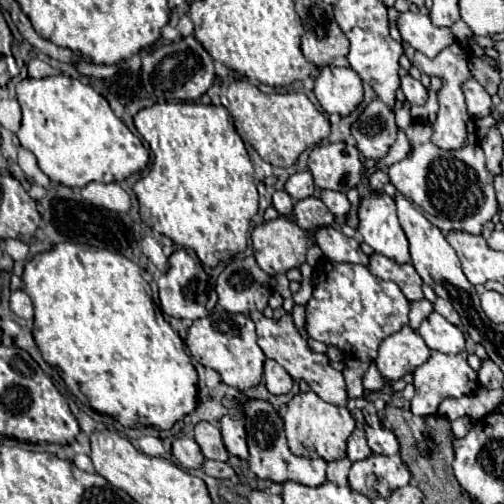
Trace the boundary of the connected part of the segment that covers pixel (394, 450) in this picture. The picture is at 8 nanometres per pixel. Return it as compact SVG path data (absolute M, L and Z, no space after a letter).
M370 425L364 427L366 431L366 439L368 439L368 447L374 451L374 453L380 453L380 455L398 455L398 441L394 437L392 431L388 429L372 429Z

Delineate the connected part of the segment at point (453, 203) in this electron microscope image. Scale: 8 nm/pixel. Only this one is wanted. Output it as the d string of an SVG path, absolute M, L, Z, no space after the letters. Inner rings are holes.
M412 123L408 129L404 129L408 141L410 141L410 153L406 159L394 163L388 167L390 183L412 203L422 207L422 211L430 217L430 221L442 229L444 233L450 231L466 231L466 233L482 233L482 227L496 215L496 197L494 197L494 177L486 171L484 163L484 151L478 143L466 145L458 151L444 151L432 143L432 125L430 123Z

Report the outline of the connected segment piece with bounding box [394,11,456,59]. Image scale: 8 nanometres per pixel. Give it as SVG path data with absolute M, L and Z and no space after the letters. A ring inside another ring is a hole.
M412 11L400 13L398 19L394 21L394 27L400 31L406 43L410 43L416 51L422 51L430 59L456 41L450 29L434 27L430 17L422 13L412 13Z

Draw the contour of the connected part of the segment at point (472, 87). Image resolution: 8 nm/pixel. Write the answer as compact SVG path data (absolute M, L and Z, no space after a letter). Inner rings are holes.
M468 79L462 85L462 91L466 95L466 105L468 105L468 113L478 119L478 117L486 117L490 115L492 109L492 99L486 93L486 89L476 81L476 79Z

